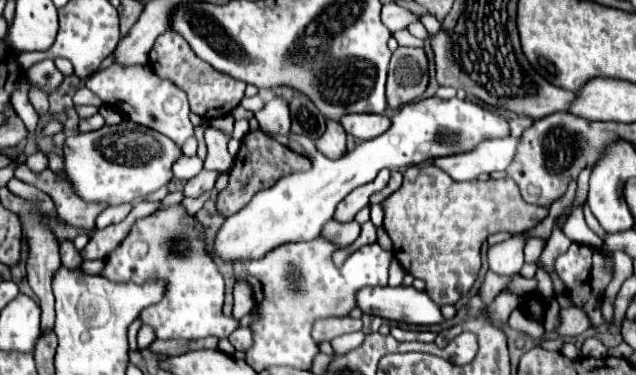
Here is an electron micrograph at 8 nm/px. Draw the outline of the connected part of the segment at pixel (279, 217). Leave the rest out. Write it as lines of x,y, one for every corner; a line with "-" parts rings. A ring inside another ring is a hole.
429,97
409,103
391,121
393,125
387,133
371,141
363,141
345,157
335,161
321,155
315,149
311,137
290,133
291,140
311,149
313,169
305,173
287,175
279,179
279,183
275,183
271,189
259,191
241,211
225,219
219,233
215,235
213,249
209,253
213,257
219,257
223,263
235,263
261,259
269,251
285,243
311,241
319,237
323,225
333,217
337,203
355,187
373,181
383,167
399,169
419,165
435,157
467,153
491,137
509,135
509,123
505,117
495,115
489,109
483,109
477,103
461,101
457,97
447,101
439,97

